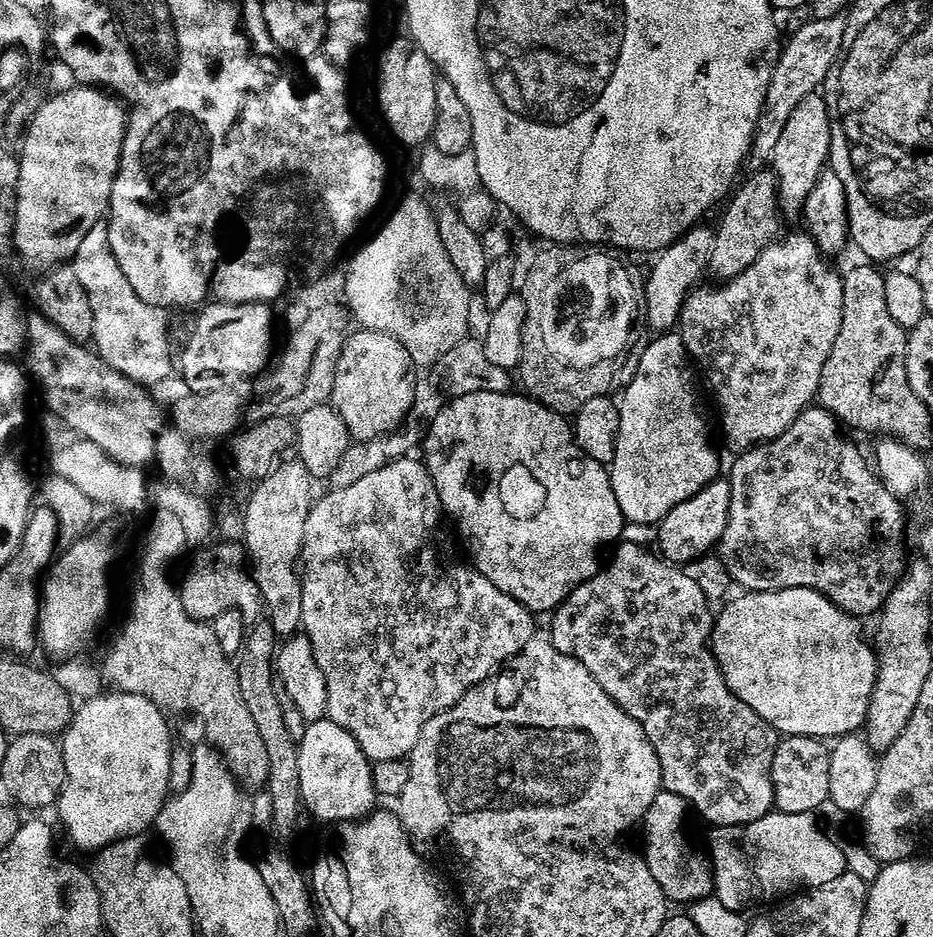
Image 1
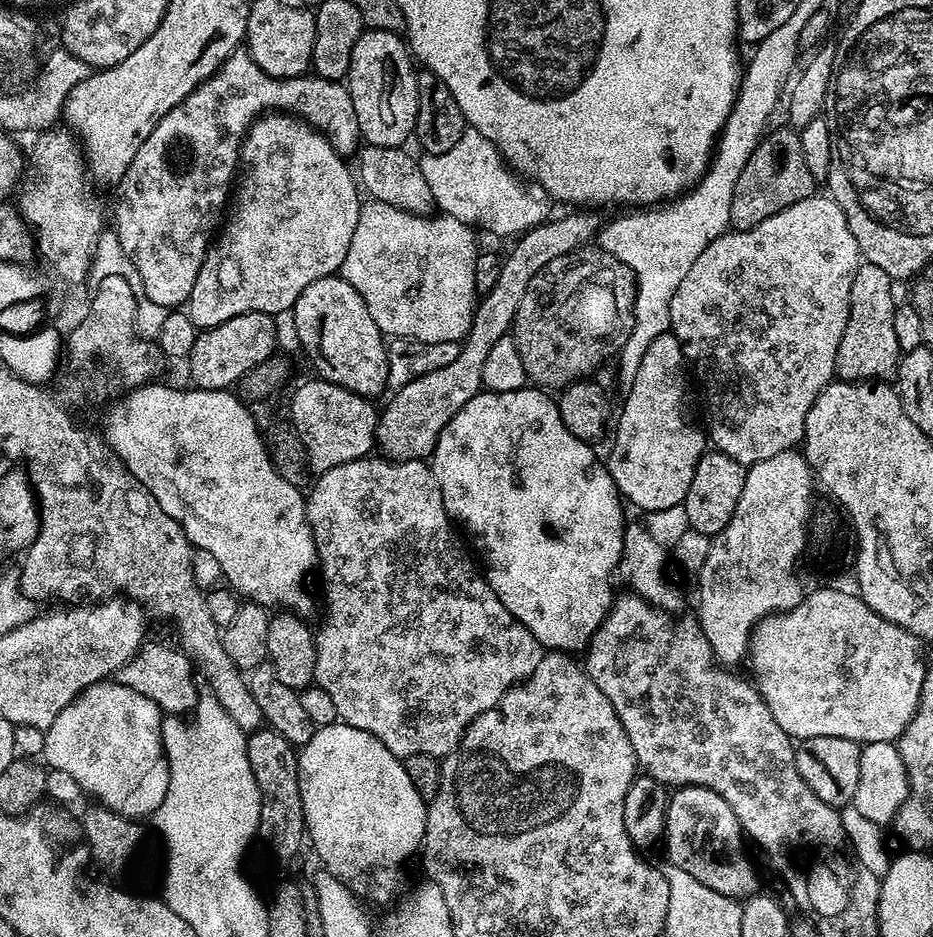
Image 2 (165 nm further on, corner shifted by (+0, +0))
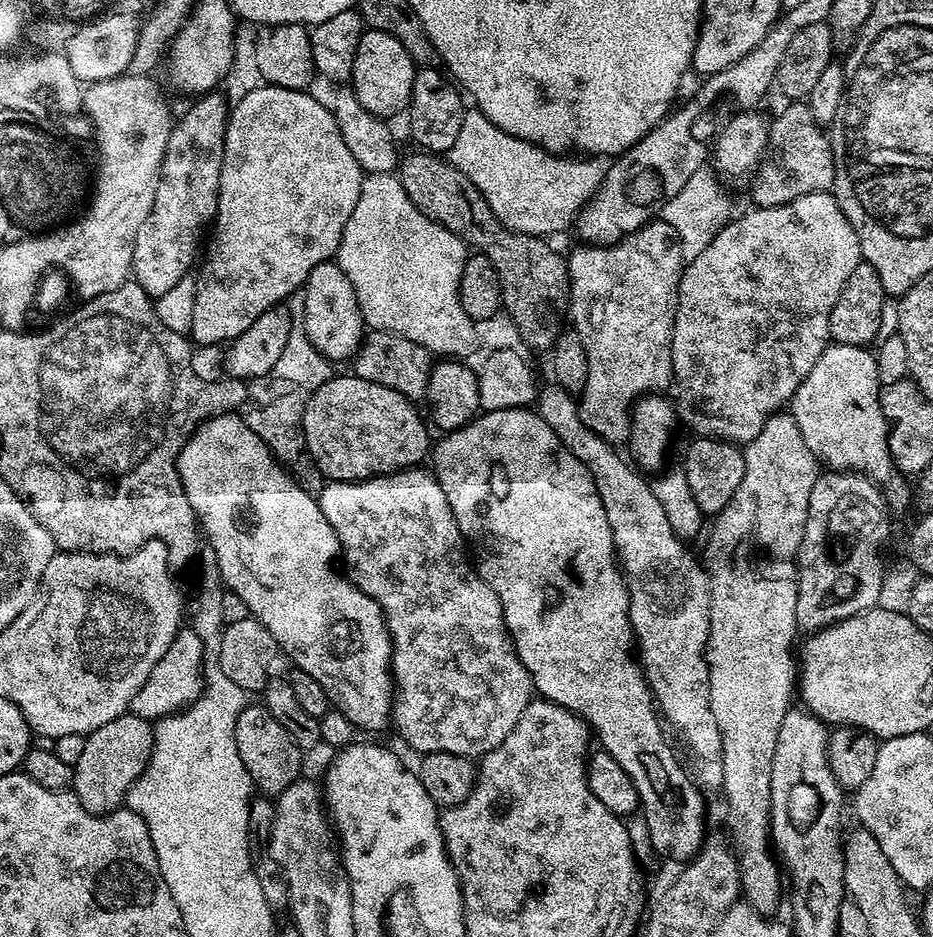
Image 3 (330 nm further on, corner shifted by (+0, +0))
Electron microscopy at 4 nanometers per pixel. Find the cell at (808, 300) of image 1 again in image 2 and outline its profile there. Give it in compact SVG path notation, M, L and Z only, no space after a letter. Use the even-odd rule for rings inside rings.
M813 194L810 198L802 198L794 202L794 206L786 206L786 210L778 210L778 214L770 214L766 222L758 222L750 230L737 232L729 230L719 236L698 258L694 266L686 273L686 278L674 290L674 298L670 298L670 331L675 334L684 351L685 361L691 371L700 379L704 387L704 400L708 403L708 424L706 436L711 447L717 452L734 458L734 462L751 466L766 458L774 458L774 454L793 451L803 441L806 414L810 414L810 406L822 394L827 384L831 384L836 376L836 355L842 342L842 334L846 330L846 322L850 314L850 286L854 286L854 274L860 268L862 257L860 247L846 222L846 214L833 200L831 195Z

